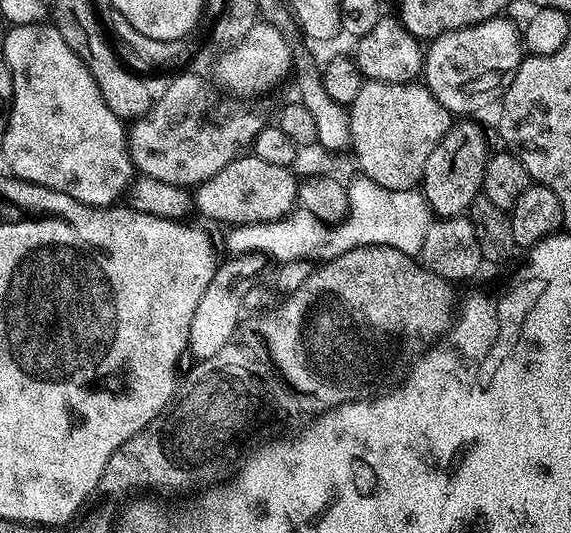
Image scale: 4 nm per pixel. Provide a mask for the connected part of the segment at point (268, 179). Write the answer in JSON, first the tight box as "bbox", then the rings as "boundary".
{"bbox":[194,156,299,228],"boundary":[[[254,156],[234,158],[230,166],[217,172],[217,176],[199,183],[197,188],[203,191],[203,194],[197,189],[194,191],[194,209],[199,209],[205,217],[212,218],[215,222],[223,222],[228,217],[227,226],[231,228],[277,221],[286,217],[297,206],[299,185],[297,178],[291,173],[288,167],[268,164]]]}

